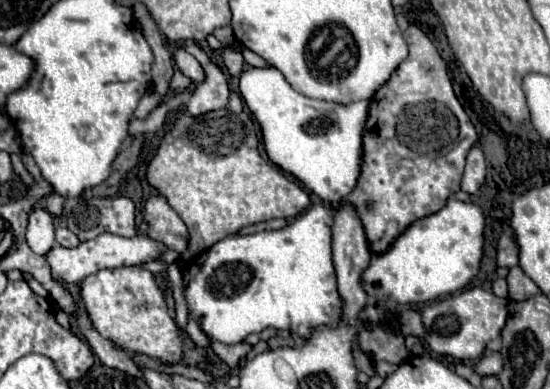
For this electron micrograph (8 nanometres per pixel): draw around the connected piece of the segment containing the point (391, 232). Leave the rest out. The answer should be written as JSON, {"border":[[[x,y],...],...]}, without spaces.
{"border":[[[408,26],[408,30],[404,32],[404,40],[410,54],[370,102],[370,112],[362,138],[362,172],[358,178],[358,186],[344,200],[356,206],[358,216],[366,228],[368,246],[374,254],[382,254],[384,250],[388,250],[388,246],[406,226],[410,226],[418,218],[438,212],[446,204],[448,196],[460,190],[460,176],[464,170],[466,154],[478,140],[478,134],[468,114],[454,96],[446,64],[430,38],[418,26]]]}

